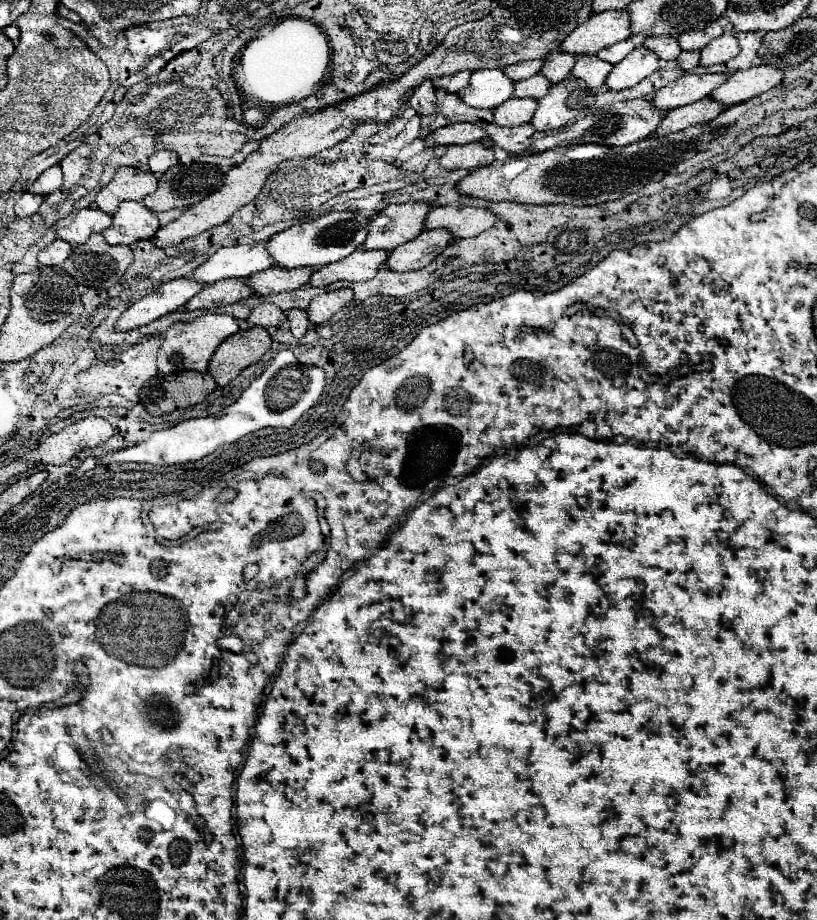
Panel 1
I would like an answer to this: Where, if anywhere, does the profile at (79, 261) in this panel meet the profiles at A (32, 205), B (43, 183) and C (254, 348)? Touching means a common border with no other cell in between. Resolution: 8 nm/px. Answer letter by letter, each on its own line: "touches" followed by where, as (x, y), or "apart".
A: apart
B: apart
C: apart

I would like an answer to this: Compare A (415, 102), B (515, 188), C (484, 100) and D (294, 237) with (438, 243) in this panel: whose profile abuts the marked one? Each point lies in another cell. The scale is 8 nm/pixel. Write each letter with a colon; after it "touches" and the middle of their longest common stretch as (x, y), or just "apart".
A: apart
B: apart
C: apart
D: apart

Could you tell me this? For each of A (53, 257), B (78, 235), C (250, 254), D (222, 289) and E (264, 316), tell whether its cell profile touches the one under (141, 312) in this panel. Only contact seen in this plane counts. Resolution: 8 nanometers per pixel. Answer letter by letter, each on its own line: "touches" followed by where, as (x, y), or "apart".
A: apart
B: apart
C: touches (196, 281)
D: touches (192, 298)
E: apart

